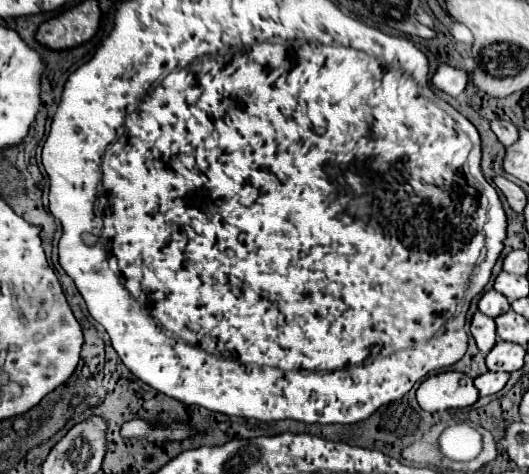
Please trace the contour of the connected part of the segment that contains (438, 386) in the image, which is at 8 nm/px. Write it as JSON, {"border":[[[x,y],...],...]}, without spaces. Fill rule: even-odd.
{"border":[[[446,371],[428,377],[418,387],[416,397],[424,411],[446,411],[470,407],[480,395],[472,377],[458,371]]]}

